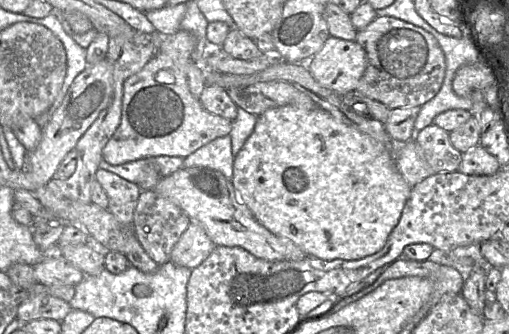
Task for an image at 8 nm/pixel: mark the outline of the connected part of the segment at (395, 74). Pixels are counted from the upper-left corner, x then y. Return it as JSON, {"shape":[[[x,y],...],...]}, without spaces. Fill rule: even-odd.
{"shape":[[[380,16],[357,31],[355,42],[366,53],[366,68],[355,92],[381,102],[389,109],[420,107],[439,92],[445,77],[445,56],[436,38],[424,29],[394,17]]]}

